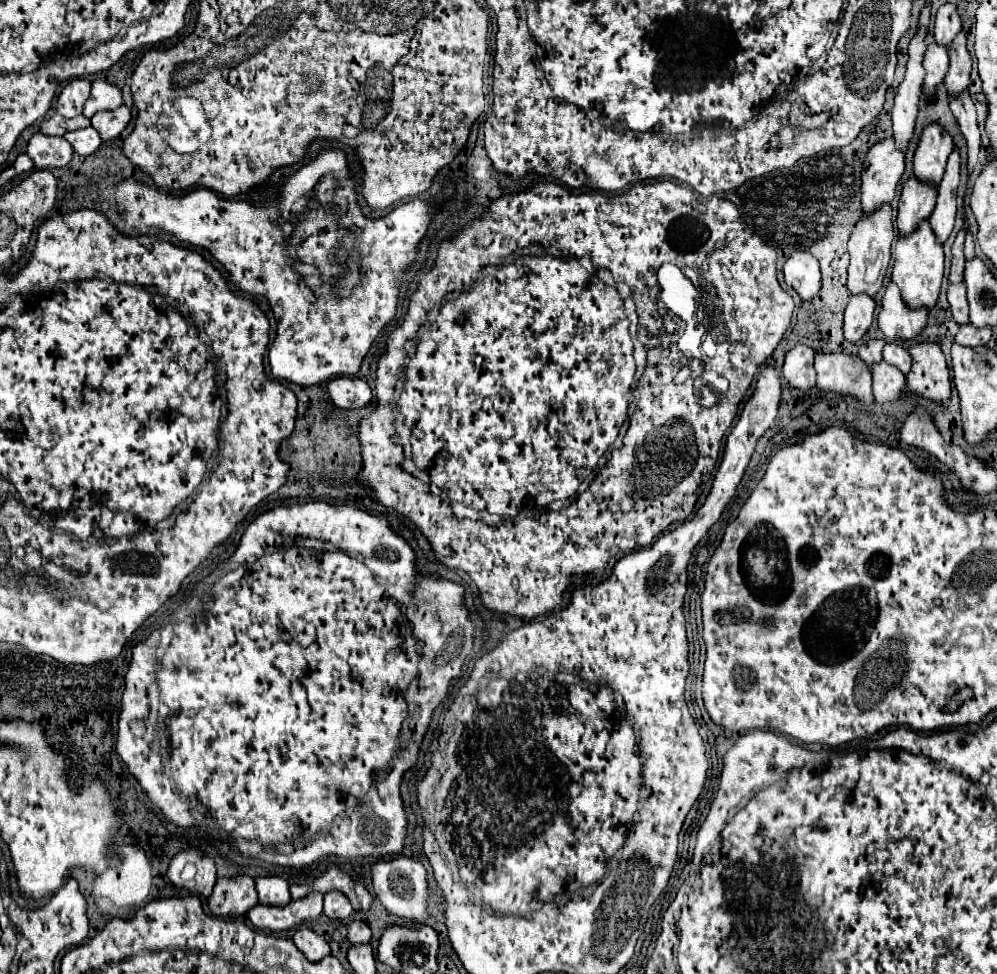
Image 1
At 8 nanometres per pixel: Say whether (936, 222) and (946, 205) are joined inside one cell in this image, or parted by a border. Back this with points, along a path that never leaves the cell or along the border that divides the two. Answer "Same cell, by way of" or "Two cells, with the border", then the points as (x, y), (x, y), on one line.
Same cell, by way of (944, 214)

